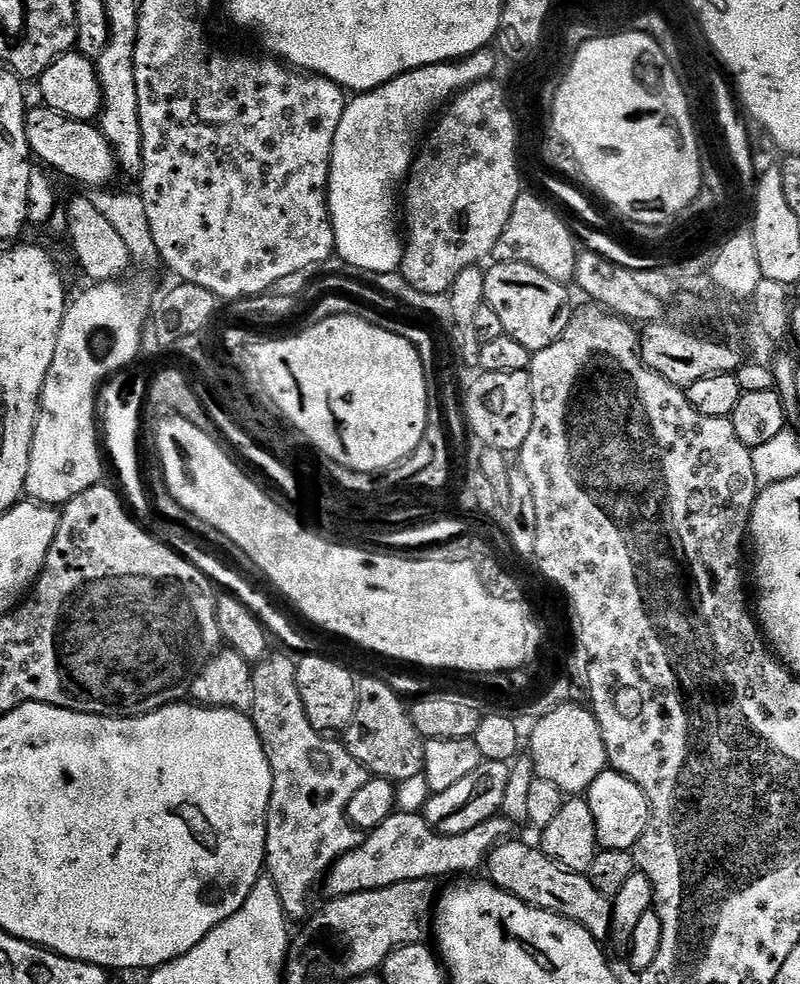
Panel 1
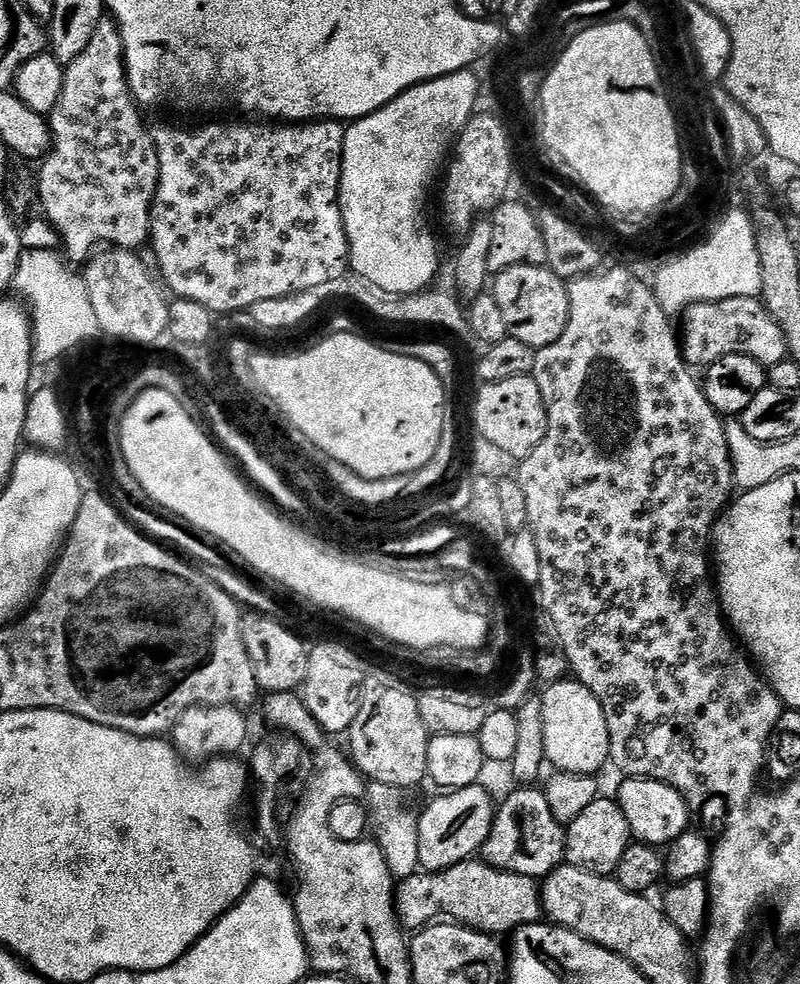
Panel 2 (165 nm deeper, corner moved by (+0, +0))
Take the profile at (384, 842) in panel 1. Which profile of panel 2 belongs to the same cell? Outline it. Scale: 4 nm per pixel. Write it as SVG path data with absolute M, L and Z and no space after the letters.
M536 786L515 789L496 810L496 819L482 849L482 858L498 870L543 878L566 860L566 828L550 814L550 804Z

